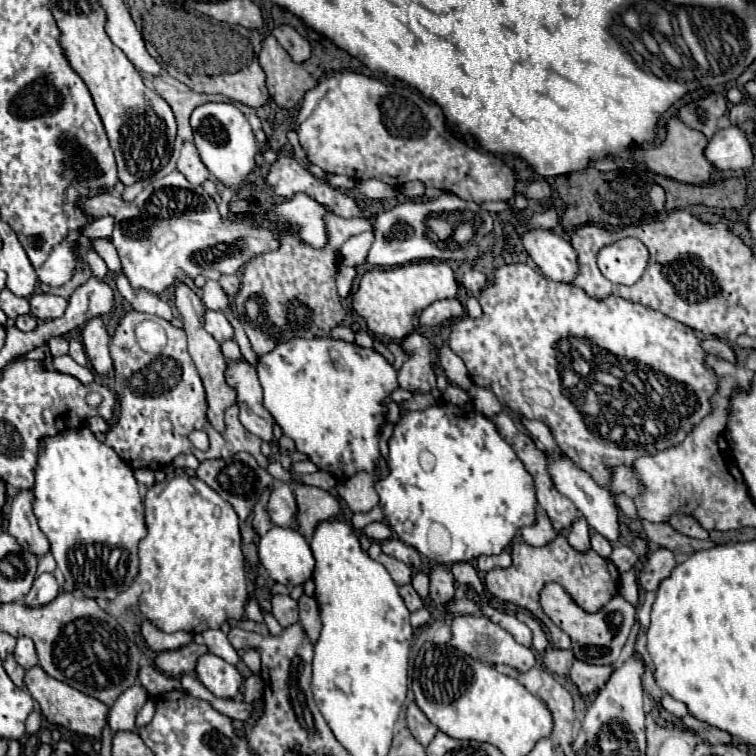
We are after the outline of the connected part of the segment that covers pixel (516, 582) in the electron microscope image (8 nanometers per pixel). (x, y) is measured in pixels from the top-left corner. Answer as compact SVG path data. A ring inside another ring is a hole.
M556 535L554 541L542 545L542 547L532 547L532 545L526 545L526 541L518 541L512 545L512 565L508 569L492 569L486 573L486 589L500 601L508 601L508 603L514 603L516 607L522 607L522 609L528 609L532 615L536 615L548 629L550 629L550 635L552 635L552 643L554 647L558 649L568 649L570 647L570 641L568 641L568 635L556 627L546 615L544 611L540 609L540 603L538 603L538 593L540 589L550 583L550 581L556 581L560 583L568 593L570 597L580 603L586 611L594 613L598 611L602 605L606 605L610 601L610 597L618 591L618 583L620 583L620 573L618 569L614 567L614 563L610 559L604 559L600 557L596 551L588 549L586 553L582 551L576 551L568 539L564 535Z

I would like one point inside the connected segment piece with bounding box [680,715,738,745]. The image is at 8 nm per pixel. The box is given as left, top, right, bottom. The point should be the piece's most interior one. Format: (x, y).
(714, 736)

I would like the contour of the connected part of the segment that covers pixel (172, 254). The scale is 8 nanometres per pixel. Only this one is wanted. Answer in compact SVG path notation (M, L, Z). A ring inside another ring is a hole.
M180 171L154 179L130 203L122 201L122 197L112 191L94 197L78 197L78 207L86 217L114 215L116 227L112 243L122 261L122 269L132 289L146 289L152 293L162 293L196 275L220 279L224 273L238 273L250 259L258 257L258 253L278 249L278 233L282 233L286 225L302 237L302 243L314 245L314 249L326 245L326 207L306 193L296 193L288 201L272 203L264 221L242 217L228 219L218 213L218 203L204 191L204 187L188 183Z

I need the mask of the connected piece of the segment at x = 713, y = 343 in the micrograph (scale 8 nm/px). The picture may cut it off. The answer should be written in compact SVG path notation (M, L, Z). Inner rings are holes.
M718 337L702 339L700 345L702 345L702 349L704 349L706 353L712 353L712 355L716 355L716 357L724 357L724 359L728 359L728 361L734 361L734 353L732 353L730 345L728 345L726 341L720 341Z

